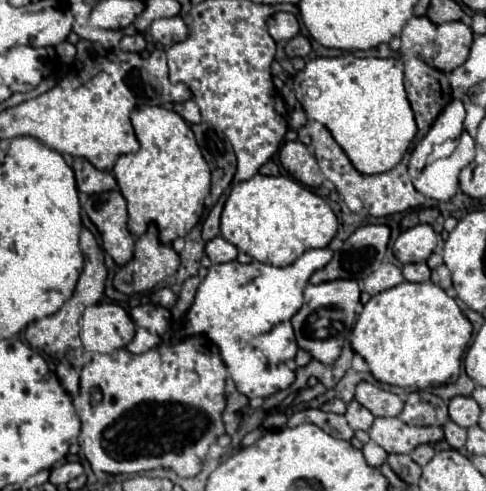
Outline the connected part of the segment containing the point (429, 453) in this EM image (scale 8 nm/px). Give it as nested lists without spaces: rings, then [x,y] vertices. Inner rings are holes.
[[[420,445],[412,451],[412,459],[418,463],[418,465],[426,465],[432,457],[434,457],[434,447],[432,445]]]

